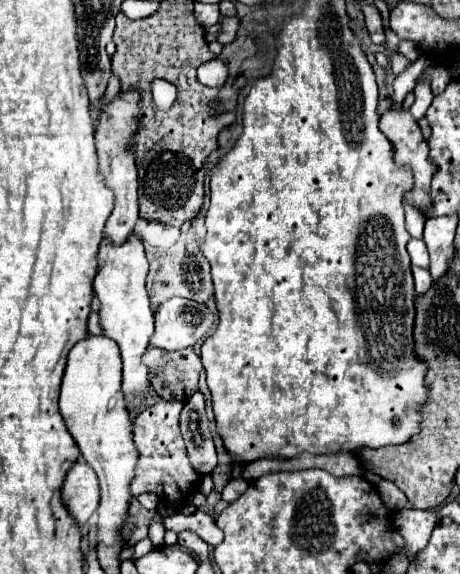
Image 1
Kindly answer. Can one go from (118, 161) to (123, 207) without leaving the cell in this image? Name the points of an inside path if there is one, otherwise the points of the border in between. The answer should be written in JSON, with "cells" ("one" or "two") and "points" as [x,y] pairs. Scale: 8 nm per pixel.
{"cells":"one","points":[[120,184]]}

